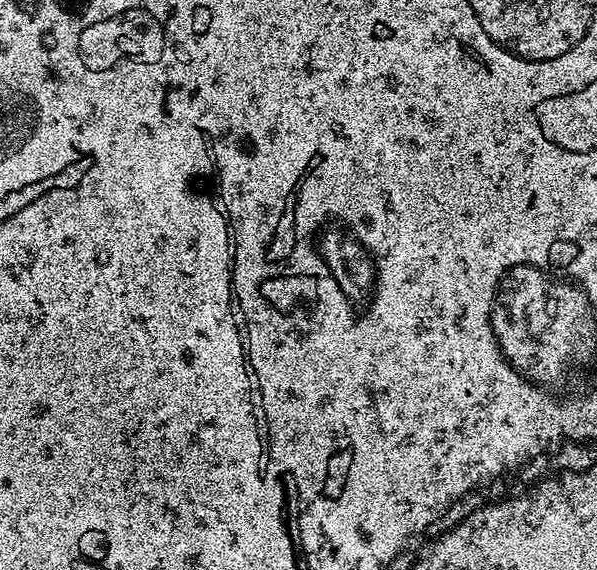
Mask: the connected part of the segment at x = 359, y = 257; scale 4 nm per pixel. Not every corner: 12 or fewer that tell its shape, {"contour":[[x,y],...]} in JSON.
{"contour":[[325,214],[308,232],[353,322],[380,296],[380,264],[360,232]]}

